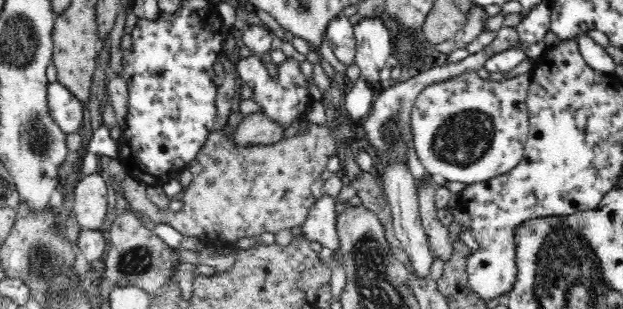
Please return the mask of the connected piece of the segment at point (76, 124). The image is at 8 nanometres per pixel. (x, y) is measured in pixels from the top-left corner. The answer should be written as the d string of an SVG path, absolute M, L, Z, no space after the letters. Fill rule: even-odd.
M59 81L47 86L47 109L65 135L79 133L85 117L84 105Z

